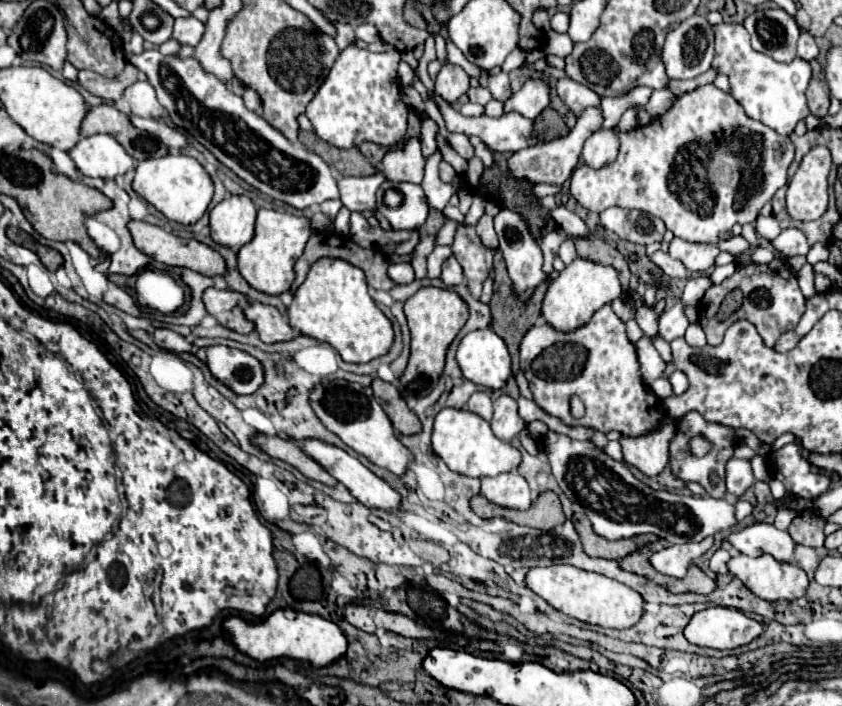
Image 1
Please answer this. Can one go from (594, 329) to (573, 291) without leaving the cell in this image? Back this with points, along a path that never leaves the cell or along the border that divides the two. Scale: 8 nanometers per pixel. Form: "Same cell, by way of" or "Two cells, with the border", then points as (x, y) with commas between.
Two cells, with the border (543, 321), (551, 324), (558, 331), (572, 332), (579, 328), (579, 326), (587, 324), (601, 306), (611, 303)

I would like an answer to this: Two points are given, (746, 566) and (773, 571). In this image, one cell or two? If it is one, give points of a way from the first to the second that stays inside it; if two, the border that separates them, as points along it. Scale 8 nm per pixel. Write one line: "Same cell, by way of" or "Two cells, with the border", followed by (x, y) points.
Same cell, by way of (760, 573)

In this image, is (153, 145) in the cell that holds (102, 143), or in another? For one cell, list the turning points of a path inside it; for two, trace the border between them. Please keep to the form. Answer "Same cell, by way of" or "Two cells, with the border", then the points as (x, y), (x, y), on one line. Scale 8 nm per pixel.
Two cells, with the border (80, 137), (109, 134), (133, 158)

